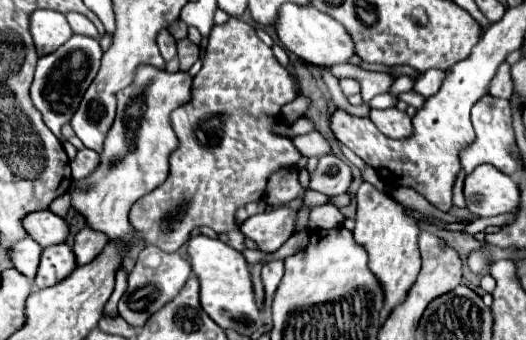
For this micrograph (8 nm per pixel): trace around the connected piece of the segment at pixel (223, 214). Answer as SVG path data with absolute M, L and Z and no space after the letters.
M231 17L225 25L215 25L207 41L203 67L193 79L193 101L171 113L171 127L179 139L179 147L169 157L169 177L163 185L137 201L129 213L131 225L141 233L143 241L165 253L175 253L197 227L207 225L215 233L235 231L235 211L245 203L259 201L269 175L295 165L301 157L289 139L273 133L281 107L293 99L293 77L279 65L273 51L257 37L249 23Z

